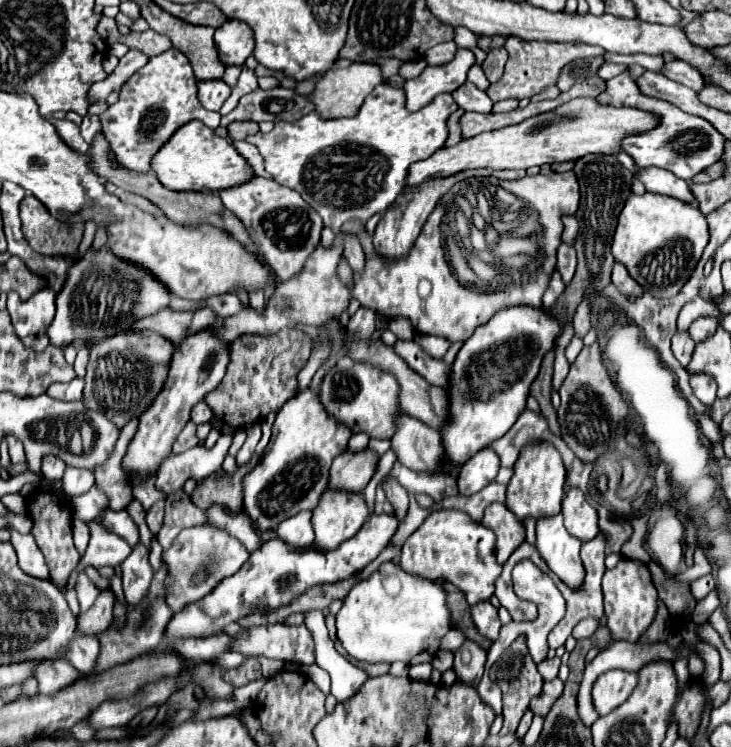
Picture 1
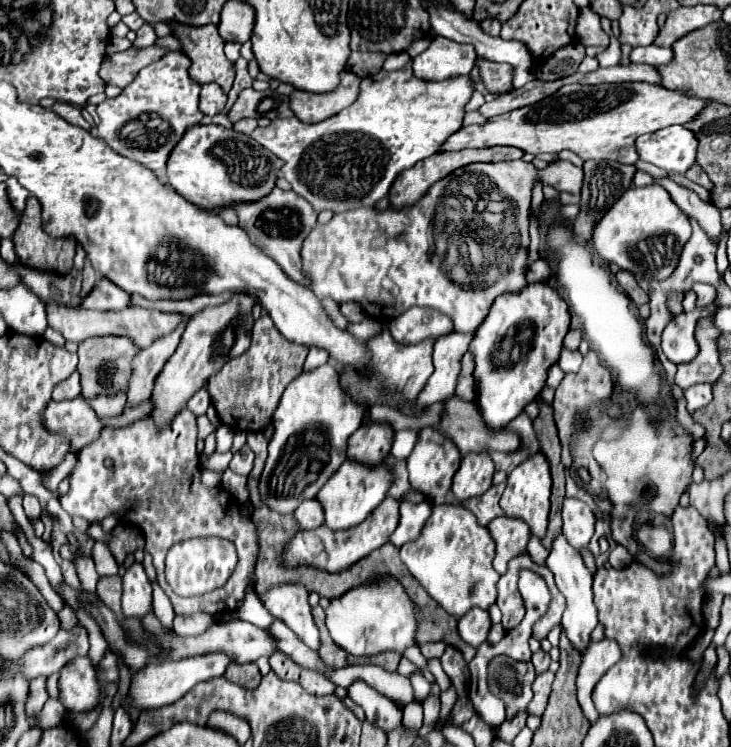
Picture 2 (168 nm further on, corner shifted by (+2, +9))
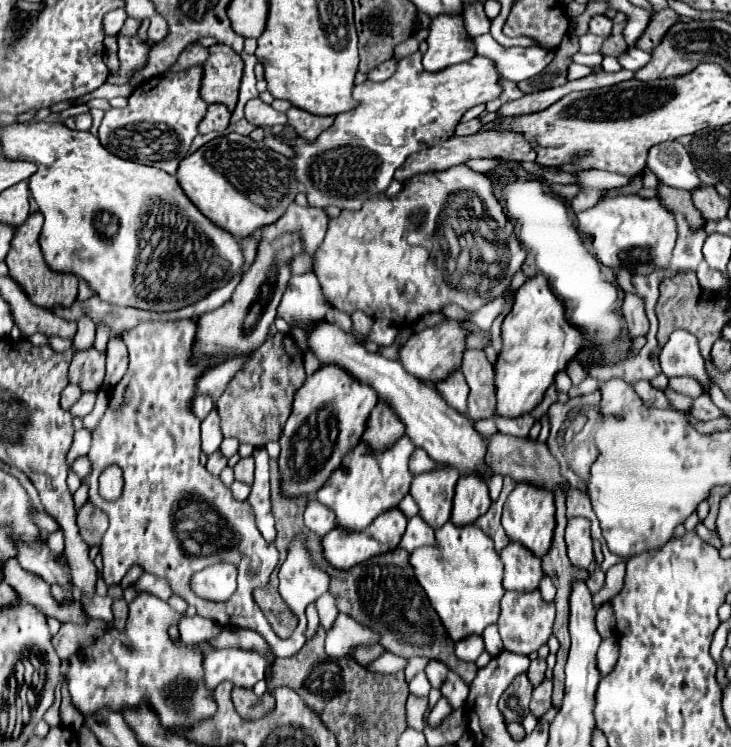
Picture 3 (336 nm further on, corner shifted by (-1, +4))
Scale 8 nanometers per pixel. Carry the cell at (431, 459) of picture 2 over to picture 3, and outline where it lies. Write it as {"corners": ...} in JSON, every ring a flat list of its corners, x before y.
{"corners":[[444,466,434,472,418,474,412,480,410,494,420,508,420,518,434,530,438,530,440,526,444,526,444,522,450,520,456,482,458,472]]}

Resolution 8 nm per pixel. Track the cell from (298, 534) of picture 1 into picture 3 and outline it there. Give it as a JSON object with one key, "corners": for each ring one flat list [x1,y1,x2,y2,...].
{"corners":[[310,500,304,512,304,524,308,530,316,532,318,536,326,536,332,528,336,528,336,516,330,508,320,504,318,500]]}

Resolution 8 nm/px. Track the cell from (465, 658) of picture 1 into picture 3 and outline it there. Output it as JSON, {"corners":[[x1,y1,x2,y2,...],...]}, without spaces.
{"corners":[[430,660,428,666,424,668,426,672,426,678,430,680,432,688,440,688,442,682,446,680,446,674,448,674,448,668,442,664,442,662,436,662,436,660]]}

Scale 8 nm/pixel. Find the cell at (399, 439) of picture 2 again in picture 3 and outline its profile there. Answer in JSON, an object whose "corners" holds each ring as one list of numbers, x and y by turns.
{"corners":[[416,448,416,452,410,458,410,472,412,474,424,474,424,472,432,472,436,468,438,468,436,462,422,448]]}

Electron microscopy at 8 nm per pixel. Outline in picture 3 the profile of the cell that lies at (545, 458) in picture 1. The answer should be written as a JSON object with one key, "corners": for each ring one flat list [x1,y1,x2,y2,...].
{"corners":[[518,482,504,504,502,526,506,530,508,540,526,546,532,554,542,558,550,550,550,544,552,544,552,536,554,536,554,528,556,528,554,512,556,512,556,506,554,506,552,494,548,494,546,490,540,490,536,486,528,486,526,482]]}

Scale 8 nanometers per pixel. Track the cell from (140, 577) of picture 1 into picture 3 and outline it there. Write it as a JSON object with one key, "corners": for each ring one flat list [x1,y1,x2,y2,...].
{"corners":[[140,592,138,598,130,604,130,616,124,632,114,632,114,640,108,640,108,632,98,638,92,646,82,648,80,652,72,654,68,658,68,674,64,674,70,702,82,716,94,716,102,708,108,708,112,712,124,712,126,708,138,708,140,704,148,704,164,730,168,728,188,728,196,722,202,722,202,718,212,718,216,714,216,702,212,698,212,690,204,686,204,674,202,674,202,660,204,652,200,648,184,644,180,638,170,638,168,628,172,622,176,622,180,616,160,598]]}

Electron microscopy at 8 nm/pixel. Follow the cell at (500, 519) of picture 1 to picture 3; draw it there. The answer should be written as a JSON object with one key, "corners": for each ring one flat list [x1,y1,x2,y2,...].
{"corners":[[510,542,506,550,500,554,504,564,504,588,514,592,530,592,538,590,540,580,544,576,540,558,536,558,524,546]]}

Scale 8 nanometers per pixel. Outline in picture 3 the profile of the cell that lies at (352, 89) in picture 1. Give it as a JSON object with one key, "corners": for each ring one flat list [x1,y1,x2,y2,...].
{"corners":[[294,106,286,112,286,116,288,116,288,124,296,130,296,134,308,142,314,142,320,136,320,132,330,128,334,122,332,116,314,116]]}

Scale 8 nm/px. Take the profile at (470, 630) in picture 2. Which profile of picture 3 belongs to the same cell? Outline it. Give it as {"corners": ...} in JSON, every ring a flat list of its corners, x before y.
{"corners":[[468,636,456,644,454,654,464,662,476,662,476,658,484,652,484,642,480,636]]}

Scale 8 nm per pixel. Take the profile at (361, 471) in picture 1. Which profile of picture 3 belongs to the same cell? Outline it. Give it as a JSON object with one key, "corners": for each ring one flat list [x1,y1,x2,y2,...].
{"corners":[[378,400,376,408,368,418,364,440,368,442,370,448,376,446,376,450,380,450,380,448,392,446,404,434,404,430,406,426,396,416,396,412,384,400]]}

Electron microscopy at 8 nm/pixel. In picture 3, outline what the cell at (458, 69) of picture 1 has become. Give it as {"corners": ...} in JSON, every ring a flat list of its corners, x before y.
{"corners":[[440,14,436,22,430,22,428,50,422,64,428,72,438,72,458,62,466,62,476,54,476,44,464,28,464,20,456,14]]}

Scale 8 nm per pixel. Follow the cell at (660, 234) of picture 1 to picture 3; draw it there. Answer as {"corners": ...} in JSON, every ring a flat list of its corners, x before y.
{"corners":[[610,196,596,206,578,212,578,228,590,242,600,264,610,268,626,268,632,274,650,274,654,268,666,268,676,244,676,222,656,198]]}

